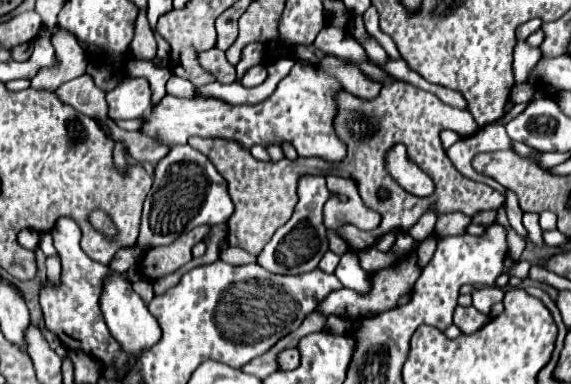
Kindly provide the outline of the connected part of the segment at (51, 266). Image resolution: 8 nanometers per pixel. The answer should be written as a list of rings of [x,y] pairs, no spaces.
[[[51,255],[47,257],[47,278],[54,284],[59,284],[60,276],[58,276],[59,269],[59,255]]]

